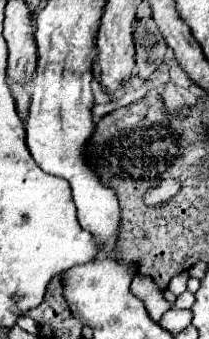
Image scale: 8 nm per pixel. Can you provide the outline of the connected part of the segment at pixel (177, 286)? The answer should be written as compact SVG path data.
M187 271L176 275L171 279L168 289L172 291L176 296L179 296L187 289L187 282L190 276Z

